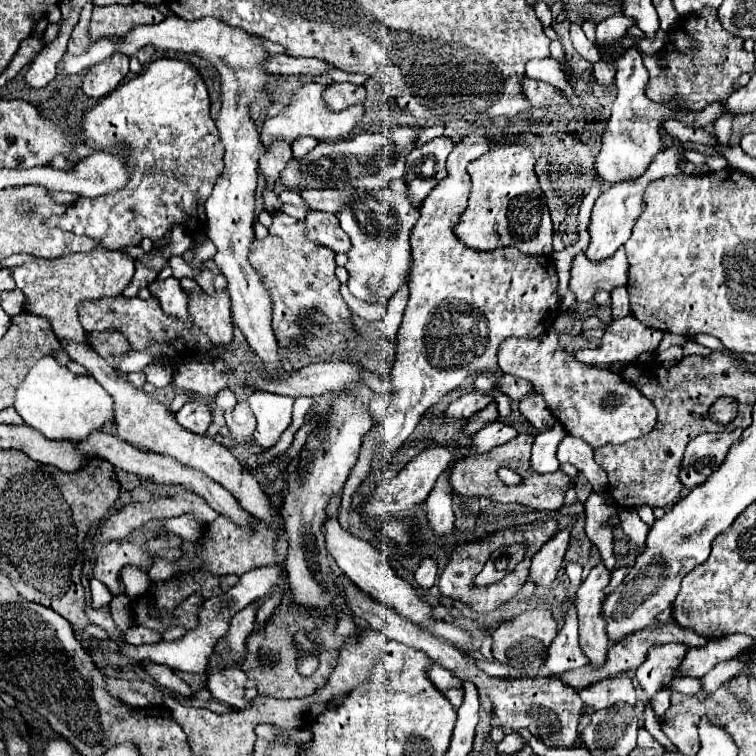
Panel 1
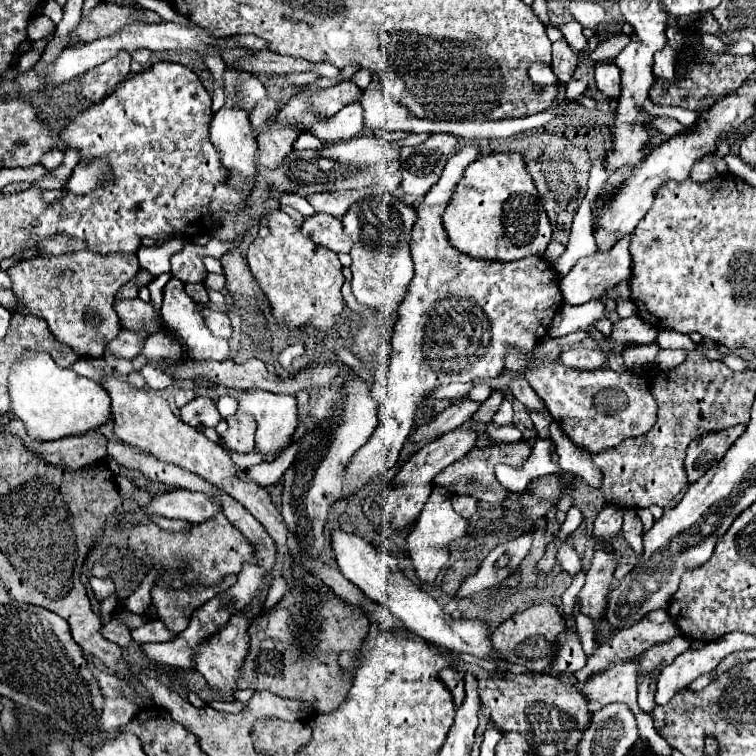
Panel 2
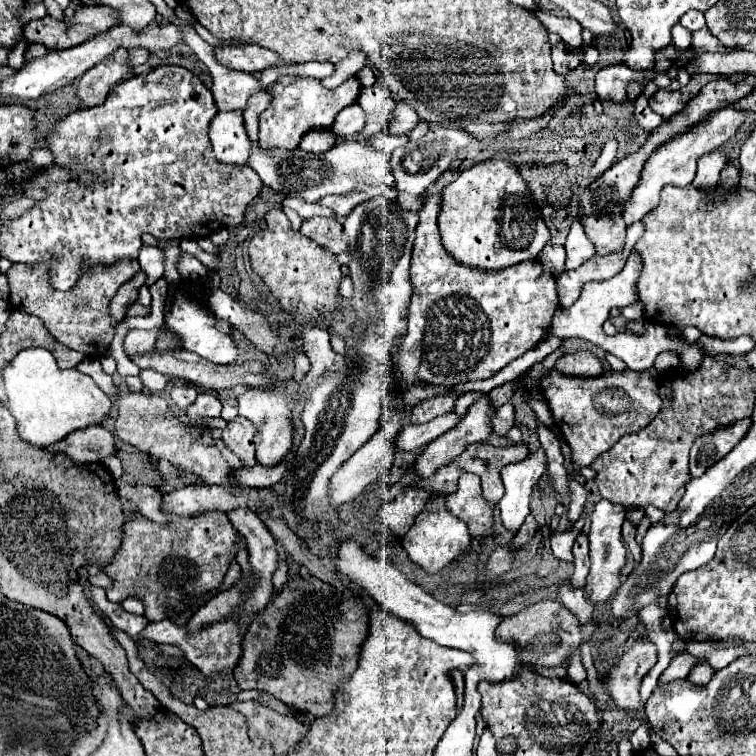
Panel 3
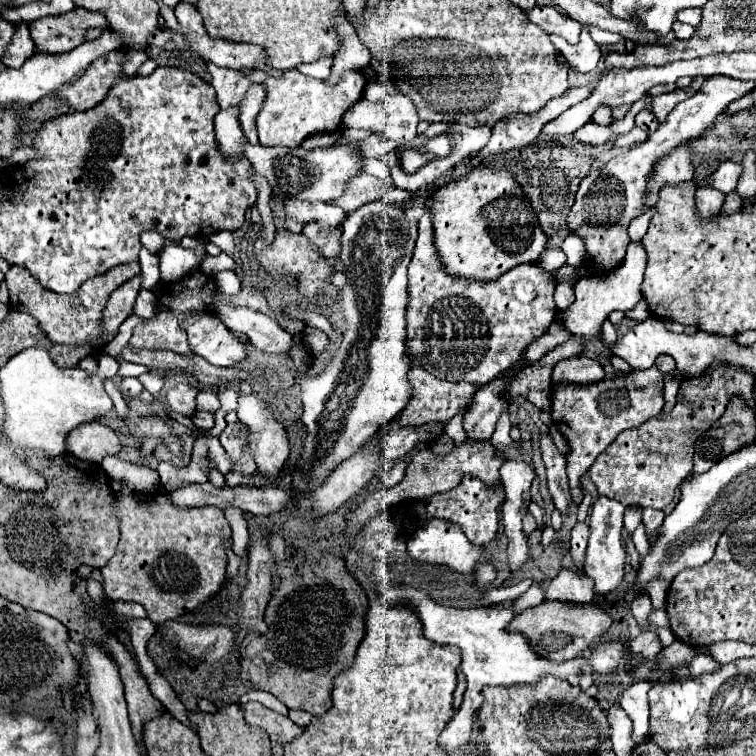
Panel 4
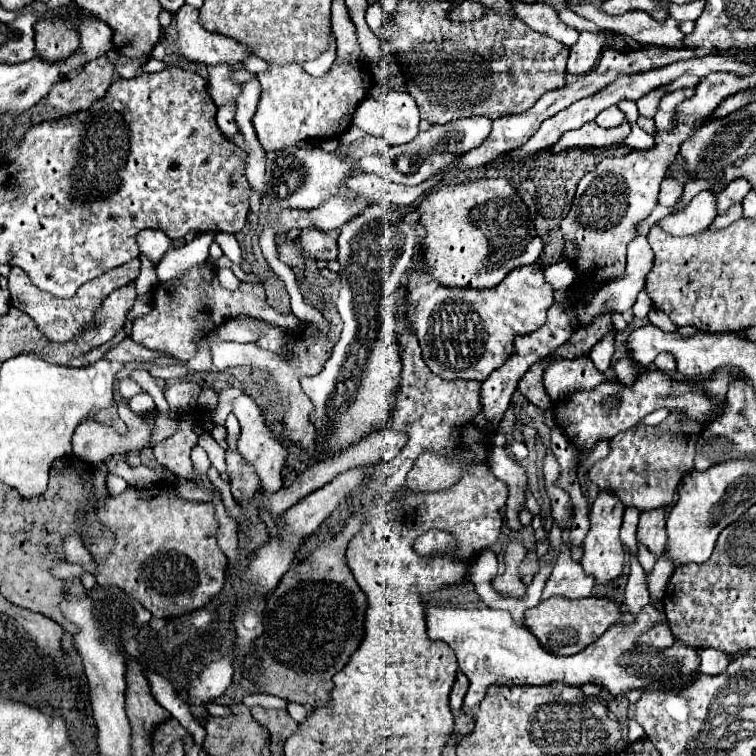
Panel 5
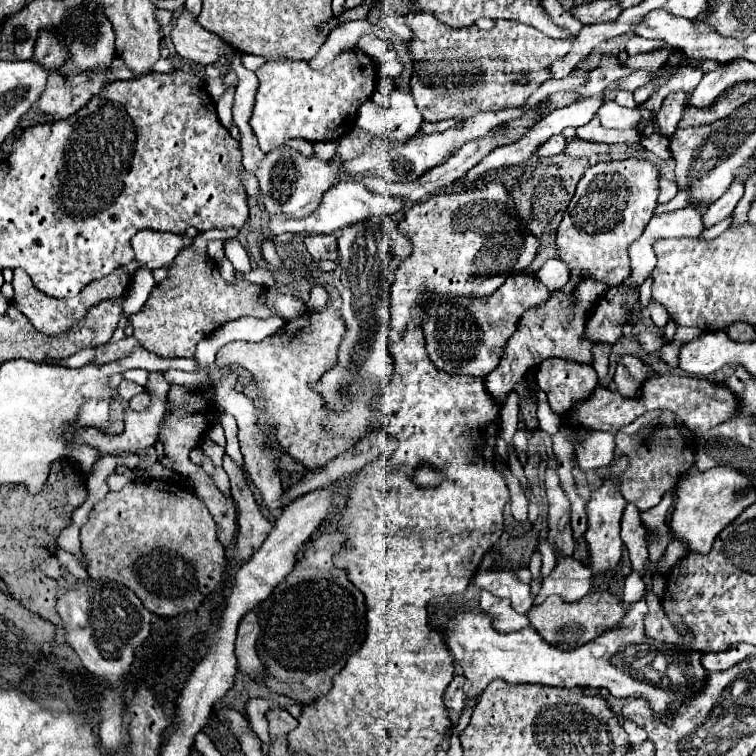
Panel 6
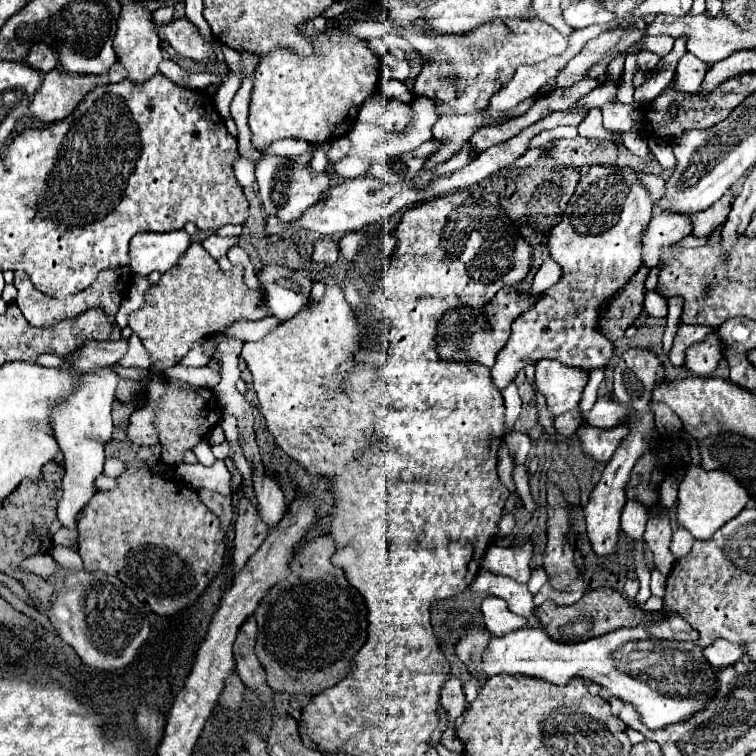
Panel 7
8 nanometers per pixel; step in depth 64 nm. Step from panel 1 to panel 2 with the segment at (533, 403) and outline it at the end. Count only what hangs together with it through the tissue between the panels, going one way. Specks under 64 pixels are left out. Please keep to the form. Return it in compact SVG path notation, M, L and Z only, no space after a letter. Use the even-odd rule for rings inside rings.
M532 412L532 420L534 420L534 426L536 426L538 436L544 438L544 440L550 438L550 430L548 430L548 426L550 426L552 418L550 418L550 416L542 416L542 414L534 414L534 412Z

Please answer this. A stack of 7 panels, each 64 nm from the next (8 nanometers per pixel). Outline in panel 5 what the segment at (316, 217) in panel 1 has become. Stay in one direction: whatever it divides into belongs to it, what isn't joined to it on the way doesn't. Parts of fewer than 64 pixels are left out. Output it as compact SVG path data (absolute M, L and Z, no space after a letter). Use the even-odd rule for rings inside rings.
M308 228L308 230L302 230L300 244L316 260L336 260L338 256L336 238L338 238L338 230L322 232L322 230Z

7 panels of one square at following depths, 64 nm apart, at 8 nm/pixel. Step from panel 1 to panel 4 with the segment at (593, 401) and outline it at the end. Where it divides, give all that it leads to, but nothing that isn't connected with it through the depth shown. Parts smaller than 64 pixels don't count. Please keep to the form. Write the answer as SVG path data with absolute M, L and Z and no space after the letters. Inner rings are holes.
M658 368L634 370L626 376L606 378L602 382L592 384L592 386L560 386L560 388L552 386L552 420L570 444L570 454L566 460L568 460L568 480L570 480L574 504L582 502L582 488L580 488L578 478L588 472L588 468L592 466L596 456L602 454L622 430L638 428L648 418L656 416L662 410L662 404L664 404L664 374Z

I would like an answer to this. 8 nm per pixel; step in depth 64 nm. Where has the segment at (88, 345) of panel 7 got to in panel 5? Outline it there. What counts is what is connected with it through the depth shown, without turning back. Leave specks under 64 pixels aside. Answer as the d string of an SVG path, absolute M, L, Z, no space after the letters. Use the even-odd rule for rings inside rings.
M124 338L118 346L110 348L104 354L104 360L118 360L118 362L138 362L138 360L154 360L160 354L154 354L154 350L146 350L142 344L134 342L132 338Z

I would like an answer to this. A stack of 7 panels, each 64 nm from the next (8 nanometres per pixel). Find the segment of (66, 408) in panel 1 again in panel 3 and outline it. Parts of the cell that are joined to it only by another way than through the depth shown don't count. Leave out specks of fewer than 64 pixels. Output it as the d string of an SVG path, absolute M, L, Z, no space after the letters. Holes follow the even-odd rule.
M28 348L18 352L16 358L4 368L4 388L8 394L6 406L16 420L18 436L40 448L60 442L72 430L100 424L112 408L110 398L90 376L78 372L76 368L60 370L54 356L44 348Z

